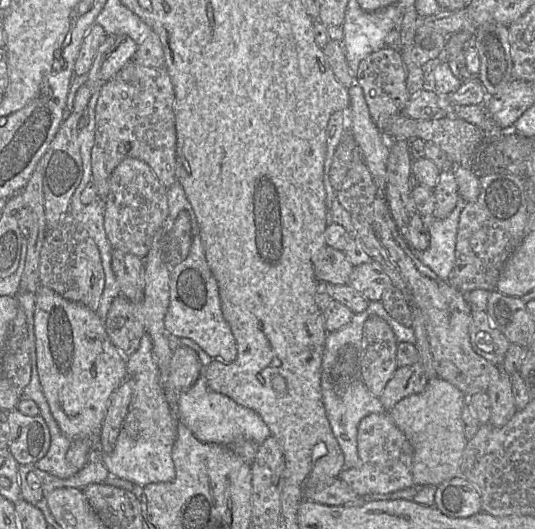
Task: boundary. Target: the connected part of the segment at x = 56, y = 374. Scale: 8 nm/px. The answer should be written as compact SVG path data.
M39 286L36 292L34 326L37 369L44 396L60 430L71 441L88 436L100 436L112 393L127 377L126 360L111 342L105 323L97 312L87 306L69 301L52 289Z

